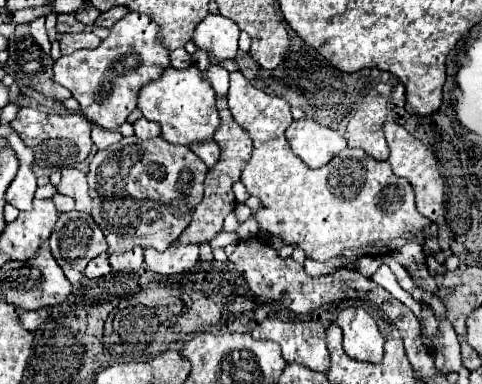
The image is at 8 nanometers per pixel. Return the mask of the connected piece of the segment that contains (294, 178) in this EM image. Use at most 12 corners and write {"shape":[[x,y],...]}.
{"shape":[[230,74],[254,142],[240,182],[260,230],[310,260],[424,244],[432,222],[388,162],[312,170],[288,102]]}

